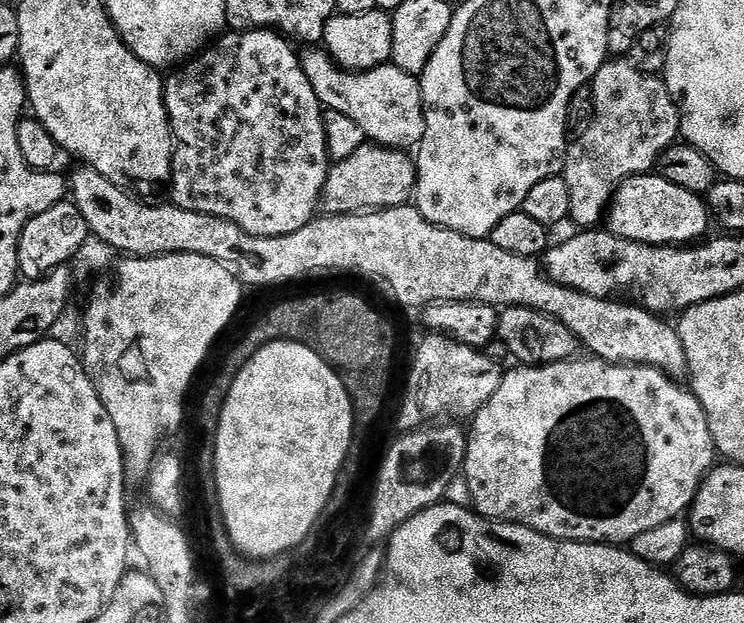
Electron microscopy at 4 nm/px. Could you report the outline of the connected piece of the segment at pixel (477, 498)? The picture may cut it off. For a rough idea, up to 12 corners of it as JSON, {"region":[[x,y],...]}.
{"region":[[516,366],[471,417],[471,507],[628,546],[718,453],[656,368]]}

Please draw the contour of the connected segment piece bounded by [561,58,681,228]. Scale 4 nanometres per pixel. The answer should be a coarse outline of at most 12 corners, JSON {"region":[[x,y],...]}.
{"region":[[609,59],[596,117],[565,153],[570,216],[592,228],[612,194],[677,143],[660,76]]}

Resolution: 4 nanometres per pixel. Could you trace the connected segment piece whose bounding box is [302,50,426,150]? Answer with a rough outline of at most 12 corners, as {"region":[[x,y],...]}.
{"region":[[305,52],[327,111],[401,150],[426,130],[417,77],[391,62],[365,72]]}

